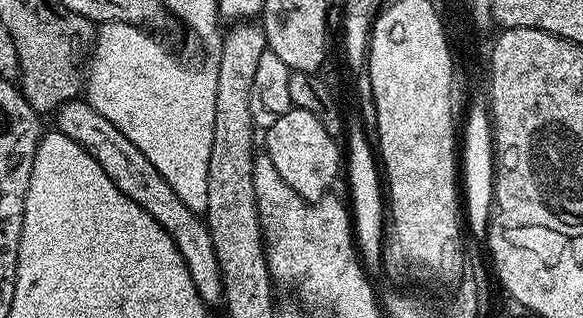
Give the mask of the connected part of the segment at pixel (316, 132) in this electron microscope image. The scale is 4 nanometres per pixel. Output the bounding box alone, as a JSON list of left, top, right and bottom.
[263,107,342,203]

